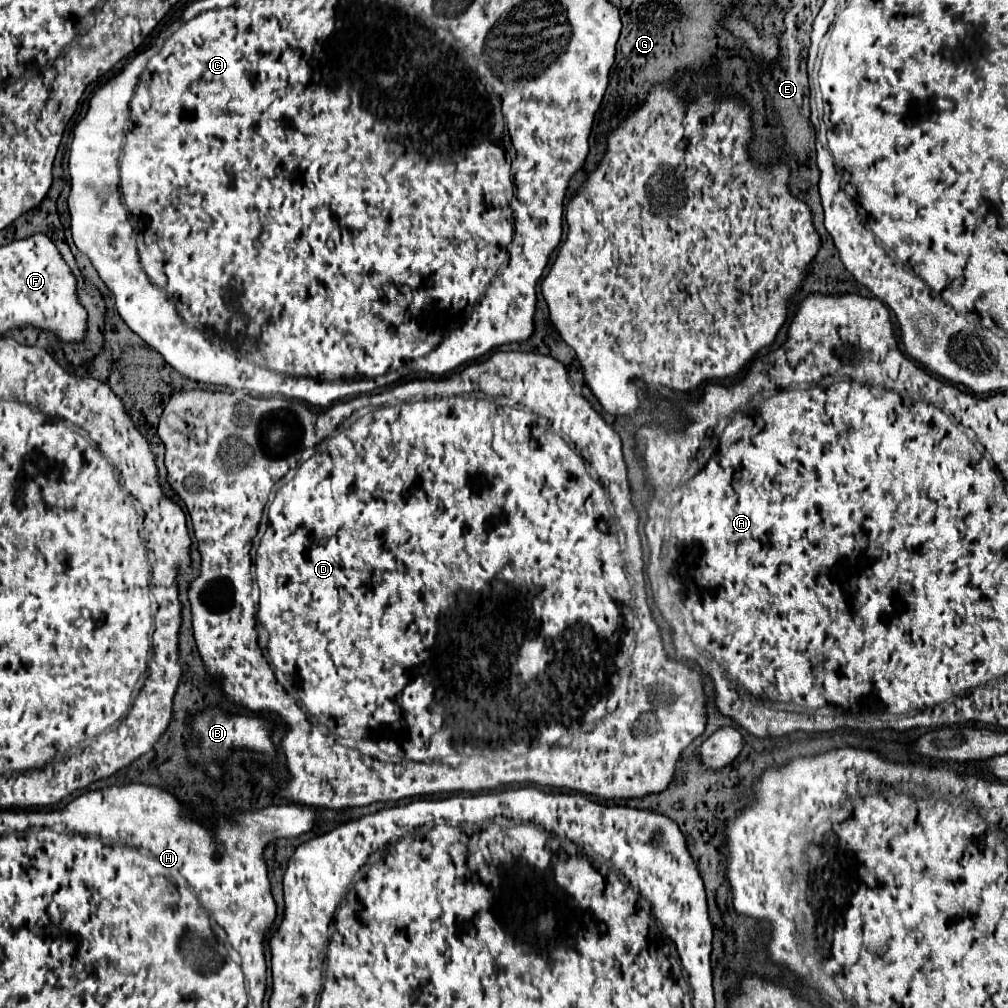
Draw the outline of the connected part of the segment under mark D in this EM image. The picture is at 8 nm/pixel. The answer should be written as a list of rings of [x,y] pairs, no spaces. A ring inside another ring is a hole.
[[[496,351],[496,353],[492,353],[492,355],[490,355],[490,357],[488,357],[488,359],[486,359],[486,361],[480,361],[480,363],[474,363],[474,365],[468,365],[468,367],[466,367],[466,369],[462,369],[462,371],[458,371],[458,373],[454,373],[454,375],[452,375],[452,377],[448,377],[448,379],[444,379],[444,381],[426,381],[426,383],[424,383],[424,381],[420,381],[420,385],[416,385],[416,381],[412,381],[412,383],[414,383],[414,385],[410,385],[410,383],[408,383],[408,387],[404,387],[404,385],[400,385],[400,387],[402,387],[402,391],[398,391],[398,393],[394,393],[394,399],[396,399],[396,397],[400,397],[400,395],[402,395],[402,397],[410,397],[410,399],[420,399],[420,401],[406,401],[406,403],[400,403],[400,405],[394,405],[394,407],[386,407],[386,409],[380,409],[380,411],[374,411],[374,413],[366,413],[366,415],[364,415],[364,417],[360,417],[360,419],[358,419],[358,421],[354,421],[354,423],[352,423],[352,425],[350,425],[350,427],[344,427],[344,429],[340,429],[340,431],[338,431],[338,435],[336,435],[336,437],[332,437],[332,439],[328,439],[328,445],[326,445],[326,449],[324,449],[324,451],[322,451],[322,453],[316,453],[316,455],[314,455],[314,457],[310,457],[310,459],[308,459],[308,461],[306,461],[306,463],[302,463],[302,465],[300,465],[300,469],[298,469],[298,471],[296,471],[296,475],[294,475],[294,479],[292,479],[292,481],[290,481],[290,483],[286,483],[286,485],[284,485],[284,487],[282,487],[282,489],[280,489],[280,491],[278,491],[278,493],[276,493],[276,499],[274,499],[274,501],[272,501],[272,505],[270,505],[270,509],[268,509],[268,519],[270,519],[270,521],[268,521],[268,529],[266,529],[266,533],[264,533],[264,537],[262,537],[262,543],[260,543],[260,549],[258,549],[258,555],[256,555],[256,557],[258,557],[258,559],[256,559],[256,583],[258,583],[258,587],[260,587],[260,599],[259,599],[259,602],[258,602],[258,605],[257,605],[257,613],[256,613],[256,607],[254,607],[254,601],[252,601],[252,577],[250,577],[250,567],[252,567],[252,557],[250,557],[250,551],[252,551],[252,545],[254,545],[254,535],[256,535],[256,531],[258,531],[258,525],[260,525],[260,519],[262,519],[262,511],[264,511],[264,505],[266,505],[266,501],[268,501],[268,495],[270,495],[270,489],[272,489],[272,487],[274,487],[274,483],[276,483],[276,481],[278,481],[278,479],[282,479],[282,477],[284,477],[284,475],[286,475],[286,473],[288,473],[288,471],[290,471],[290,469],[294,469],[294,467],[296,467],[296,465],[298,465],[298,461],[300,461],[300,449],[298,449],[298,447],[296,447],[296,445],[300,445],[300,443],[302,443],[302,441],[304,441],[304,437],[306,437],[306,433],[312,433],[312,447],[314,447],[314,445],[318,445],[318,439],[320,439],[320,437],[322,437],[322,441],[324,441],[324,439],[326,439],[326,435],[330,435],[330,431],[332,431],[332,429],[334,429],[334,427],[336,427],[336,425],[340,425],[340,423],[342,423],[342,417],[348,417],[348,415],[350,415],[350,413],[354,413],[354,411],[358,411],[358,409],[362,409],[362,407],[368,407],[368,405],[366,405],[366,401],[354,401],[354,399],[352,399],[352,401],[348,401],[348,403],[340,403],[340,405],[334,405],[334,407],[332,407],[332,409],[330,409],[330,411],[326,411],[326,413],[322,413],[322,415],[316,415],[316,413],[312,413],[312,415],[314,415],[314,419],[312,419],[312,417],[310,417],[310,415],[308,415],[308,413],[310,413],[310,411],[308,411],[308,407],[306,407],[306,405],[304,405],[304,403],[300,403],[300,401],[290,401],[290,399],[254,399],[254,397],[250,397],[250,395],[242,395],[242,393],[212,393],[212,391],[184,391],[184,393],[174,393],[174,395],[172,395],[172,399],[170,399],[170,401],[168,401],[168,405],[166,405],[166,407],[164,407],[164,413],[162,413],[162,417],[160,417],[160,425],[158,425],[158,437],[160,437],[160,439],[162,439],[162,443],[164,443],[164,449],[166,449],[166,453],[164,453],[164,465],[166,465],[166,473],[168,473],[168,477],[166,477],[166,481],[168,481],[168,485],[170,485],[170,487],[172,487],[172,491],[174,491],[174,499],[176,499],[176,501],[178,501],[178,503],[180,503],[180,505],[186,505],[186,509],[188,509],[188,513],[190,513],[190,519],[192,519],[192,529],[194,529],[194,537],[196,537],[196,543],[198,543],[198,553],[200,553],[200,559],[202,559],[202,561],[200,561],[200,575],[198,575],[198,577],[194,577],[194,579],[192,579],[192,583],[190,583],[190,589],[188,589],[188,595],[190,595],[190,605],[192,605],[192,603],[194,603],[194,605],[192,605],[192,623],[194,623],[194,639],[196,639],[196,645],[198,645],[198,652],[199,652],[199,654],[200,654],[200,656],[201,656],[201,658],[202,658],[202,661],[204,661],[204,665],[206,665],[206,669],[208,669],[208,673],[212,673],[212,675],[220,675],[220,677],[222,677],[222,687],[224,687],[224,691],[226,691],[226,695],[228,695],[228,699],[230,699],[230,701],[232,701],[232,703],[238,703],[238,705],[242,705],[242,707],[246,707],[246,709],[250,709],[250,711],[256,711],[256,713],[266,713],[266,711],[274,711],[274,713],[278,713],[278,715],[280,715],[280,717],[284,717],[284,721],[286,721],[286,723],[288,723],[288,733],[286,733],[286,735],[284,735],[284,741],[282,741],[282,749],[284,749],[284,755],[286,755],[286,763],[288,763],[288,769],[290,769],[290,773],[292,773],[292,779],[290,779],[290,783],[288,783],[288,787],[286,787],[286,789],[284,789],[284,791],[282,791],[282,795],[284,795],[284,797],[288,797],[288,799],[290,799],[290,801],[294,801],[294,803],[300,803],[300,805],[308,805],[308,807],[326,807],[326,809],[344,809],[344,807],[364,807],[364,805],[370,805],[370,803],[378,803],[378,801],[398,801],[398,799],[404,799],[404,797],[420,797],[420,796],[428,796],[428,795],[441,795],[441,794],[443,794],[443,793],[452,793],[452,792],[457,792],[457,791],[463,791],[463,792],[470,792],[470,793],[476,793],[476,792],[480,792],[480,791],[483,791],[483,790],[484,790],[484,789],[485,789],[485,790],[492,790],[492,789],[496,789],[496,787],[498,787],[498,785],[508,785],[508,783],[516,783],[516,784],[522,784],[522,783],[532,783],[532,784],[535,784],[535,785],[540,785],[540,786],[542,786],[542,787],[547,787],[547,786],[548,786],[548,787],[549,787],[549,788],[558,788],[558,789],[564,789],[564,787],[568,787],[568,789],[576,789],[576,791],[584,791],[584,793],[590,793],[590,795],[598,795],[598,797],[606,797],[606,799],[616,799],[616,797],[620,797],[620,799],[634,799],[634,797],[644,797],[644,795],[650,795],[650,793],[660,793],[660,791],[664,791],[664,789],[666,789],[666,787],[668,787],[668,783],[670,783],[670,781],[672,781],[672,777],[674,777],[674,769],[676,769],[676,761],[678,761],[678,757],[680,757],[680,753],[682,753],[682,749],[686,749],[686,747],[688,747],[688,745],[690,745],[690,743],[692,743],[692,741],[694,741],[694,739],[696,739],[696,737],[700,737],[700,735],[702,735],[702,733],[704,733],[704,725],[706,725],[706,697],[704,697],[704,691],[702,691],[702,681],[700,681],[700,675],[702,675],[702,671],[700,671],[700,669],[698,669],[698,667],[690,667],[690,665],[686,665],[686,663],[684,663],[684,661],[676,661],[676,659],[670,659],[670,657],[668,657],[668,655],[666,655],[666,651],[664,651],[664,647],[662,647],[662,639],[660,639],[660,631],[658,631],[658,625],[656,625],[656,621],[654,621],[654,617],[652,617],[652,613],[650,613],[650,609],[648,609],[648,603],[646,603],[646,593],[644,593],[644,573],[642,573],[642,567],[644,567],[644,561],[642,561],[642,543],[640,543],[640,535],[638,535],[638,513],[636,513],[636,509],[634,509],[634,505],[632,505],[632,497],[630,497],[630,487],[628,487],[628,475],[626,475],[626,465],[624,465],[624,457],[622,457],[622,443],[620,443],[620,435],[618,435],[618,433],[616,433],[616,431],[614,431],[614,429],[612,429],[612,427],[610,427],[610,425],[608,425],[608,423],[606,423],[606,421],[604,421],[604,419],[602,419],[602,417],[600,417],[600,415],[598,415],[598,419],[596,419],[596,411],[594,411],[594,409],[592,409],[592,405],[590,405],[590,403],[588,403],[588,401],[586,401],[586,399],[584,399],[584,397],[580,397],[580,395],[576,395],[576,393],[574,393],[574,389],[572,389],[572,385],[570,385],[570,383],[568,383],[568,371],[566,371],[566,367],[564,367],[564,365],[562,365],[562,363],[560,363],[560,361],[558,361],[558,359],[554,359],[554,357],[546,357],[546,355],[538,355],[538,353],[534,353],[534,352],[530,352],[530,351],[528,351],[528,352],[524,352],[524,351],[509,351],[509,352],[505,352],[505,351]],[[424,387],[428,387],[428,389],[438,389],[438,391],[440,391],[440,389],[442,389],[442,387],[444,387],[444,393],[442,393],[442,395],[440,395],[440,393],[438,393],[438,391],[436,391],[436,393],[428,393],[428,395],[426,395],[426,389],[424,389]],[[474,395],[484,395],[484,397],[504,397],[504,399],[506,399],[506,401],[504,401],[504,403],[502,403],[502,401],[496,401],[496,399],[494,399],[494,401],[488,401],[488,399],[476,399],[476,397],[474,397]],[[268,421],[280,421],[280,425],[282,425],[282,427],[284,427],[284,431],[286,431],[286,437],[284,437],[284,441],[280,441],[280,449],[276,449],[276,447],[278,447],[278,445],[276,445],[276,443],[272,443],[272,445],[270,445],[270,439],[268,439],[268,437],[266,437],[266,429],[268,429]],[[298,421],[314,421],[314,431],[312,431],[312,429],[310,429],[310,431],[308,431],[308,427],[304,427],[304,423],[298,423]],[[250,425],[256,425],[256,427],[258,427],[258,431],[244,431],[244,429],[246,429],[246,427],[250,427]],[[258,621],[260,621],[260,625],[264,625],[264,627],[266,627],[266,629],[268,629],[268,633],[270,633],[270,641],[268,641],[268,653],[270,653],[270,657],[272,657],[272,661],[274,661],[274,667],[276,667],[276,669],[280,669],[280,671],[284,671],[284,675],[292,675],[292,677],[294,677],[294,687],[296,687],[296,694],[295,694],[295,695],[296,695],[296,696],[295,696],[295,697],[292,697],[292,695],[288,695],[288,693],[286,693],[286,691],[284,691],[284,687],[282,687],[282,685],[280,685],[280,683],[278,683],[278,681],[276,681],[276,677],[274,677],[274,673],[272,673],[272,669],[270,669],[270,665],[268,665],[268,663],[266,663],[266,657],[264,657],[264,655],[262,655],[262,649],[260,649],[260,645],[258,645],[258,631],[256,631],[256,623],[258,623]],[[572,681],[584,681],[584,683],[586,683],[586,681],[594,681],[594,682],[593,682],[593,683],[586,683],[586,685],[588,685],[588,686],[587,686],[587,687],[586,687],[586,688],[585,688],[585,690],[584,690],[584,694],[585,694],[585,705],[588,705],[588,706],[586,706],[586,708],[585,708],[585,712],[583,712],[583,711],[582,711],[582,710],[581,710],[581,708],[580,708],[580,707],[579,707],[579,706],[578,706],[578,701],[580,701],[580,699],[578,699],[578,697],[580,697],[580,695],[578,695],[578,693],[582,693],[582,691],[580,691],[580,687],[578,687],[578,683],[572,683]],[[301,699],[302,699],[302,703],[304,703],[304,707],[306,707],[306,710],[305,710],[305,708],[304,708],[304,707],[303,707],[303,704],[302,704],[302,708],[301,708],[301,709],[300,709],[300,707],[298,707],[298,700],[300,700],[300,701],[301,701]],[[360,739],[362,739],[362,741],[368,741],[368,739],[370,739],[370,741],[374,741],[374,743],[376,743],[376,745],[378,745],[378,747],[382,747],[382,749],[384,749],[384,751],[386,751],[386,753],[388,753],[388,755],[398,755],[398,757],[400,757],[400,761],[396,761],[396,763],[382,763],[382,761],[378,761],[378,759],[374,759],[374,757],[368,757],[368,755],[362,755],[362,753],[360,753],[360,751],[358,751],[358,749],[350,749],[350,748],[351,748],[351,747],[350,747],[350,746],[351,746],[351,744],[353,744],[353,743],[354,743],[354,742],[355,742],[355,743],[357,743],[357,742],[359,742],[359,741],[360,741]]]

